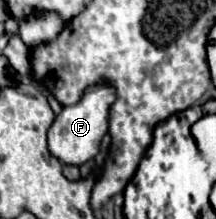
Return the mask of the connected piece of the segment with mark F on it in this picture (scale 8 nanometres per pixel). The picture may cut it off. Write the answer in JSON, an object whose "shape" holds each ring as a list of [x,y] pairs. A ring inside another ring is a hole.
{"shape":[[[99,83],[85,91],[83,99],[75,105],[63,105],[61,113],[55,117],[53,125],[49,127],[49,151],[65,165],[77,165],[91,161],[99,153],[99,145],[103,135],[107,133],[107,117],[109,105],[115,101],[113,87]]]}

